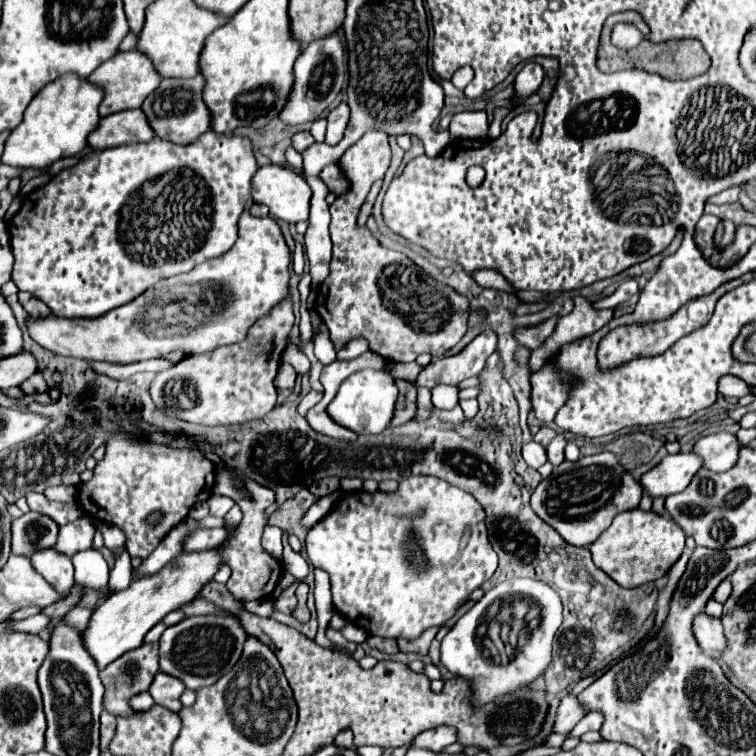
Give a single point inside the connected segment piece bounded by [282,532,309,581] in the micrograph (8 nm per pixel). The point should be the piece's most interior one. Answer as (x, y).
(294, 563)

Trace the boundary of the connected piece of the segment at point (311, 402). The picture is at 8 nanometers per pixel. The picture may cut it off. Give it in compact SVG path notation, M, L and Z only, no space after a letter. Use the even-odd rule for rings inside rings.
M310 391L310 393L304 395L304 399L300 401L300 405L298 405L298 413L300 413L300 415L306 415L308 409L312 409L320 399L322 399L322 393L318 393L318 391Z

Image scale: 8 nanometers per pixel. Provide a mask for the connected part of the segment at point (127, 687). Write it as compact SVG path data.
M142 643L140 647L124 653L120 659L112 661L106 669L100 671L100 679L106 687L104 693L104 711L112 713L114 717L132 717L140 711L134 711L130 707L130 699L142 691L148 691L154 675L158 673L158 643Z

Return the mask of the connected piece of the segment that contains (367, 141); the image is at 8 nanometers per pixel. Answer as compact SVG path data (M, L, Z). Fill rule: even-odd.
M368 131L356 141L352 147L346 149L346 153L340 159L340 167L350 179L350 191L336 197L336 201L330 205L332 223L330 223L330 237L334 243L332 261L330 261L330 275L320 285L320 301L316 297L316 313L322 317L330 331L330 341L334 343L334 349L340 351L350 339L362 337L368 339L370 351L378 353L382 359L402 363L402 361L414 361L420 353L432 353L432 355L444 355L448 349L452 349L466 333L466 321L468 321L468 299L458 295L454 289L450 289L444 283L438 283L428 273L424 273L418 265L414 265L404 253L388 251L384 249L366 227L356 225L358 211L376 179L382 179L388 165L390 165L390 145L388 135L380 131Z

